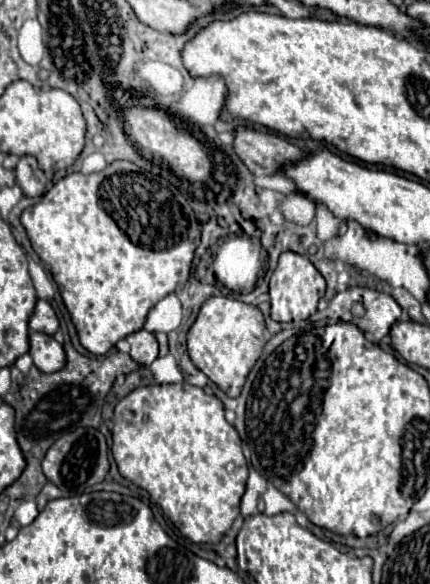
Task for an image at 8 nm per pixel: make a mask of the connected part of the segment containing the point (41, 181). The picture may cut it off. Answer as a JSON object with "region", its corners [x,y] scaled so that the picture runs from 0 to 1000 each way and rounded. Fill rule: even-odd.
{"region":[[[47,267],[37,284],[37,315],[70,339],[98,336],[107,325],[107,301],[79,267]]]}

